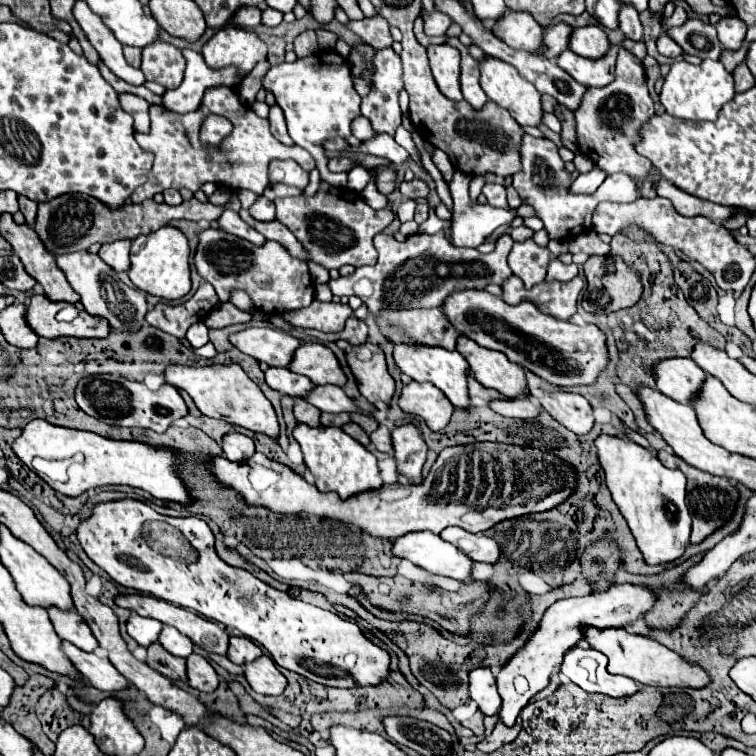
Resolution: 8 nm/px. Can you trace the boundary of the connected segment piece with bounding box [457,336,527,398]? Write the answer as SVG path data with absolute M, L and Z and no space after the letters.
M459 336L457 350L469 362L469 370L485 388L493 388L507 398L519 398L527 390L527 376L519 364L507 360L503 352L487 350L471 338Z

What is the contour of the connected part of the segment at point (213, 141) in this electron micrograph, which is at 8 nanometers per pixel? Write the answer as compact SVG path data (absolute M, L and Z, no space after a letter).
M209 114L201 124L199 138L207 148L217 148L231 134L231 130L233 130L233 124L227 118Z

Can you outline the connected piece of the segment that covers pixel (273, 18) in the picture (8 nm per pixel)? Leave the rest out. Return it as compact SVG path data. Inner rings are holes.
M263 10L263 24L265 26L279 26L283 22L283 14L279 10Z

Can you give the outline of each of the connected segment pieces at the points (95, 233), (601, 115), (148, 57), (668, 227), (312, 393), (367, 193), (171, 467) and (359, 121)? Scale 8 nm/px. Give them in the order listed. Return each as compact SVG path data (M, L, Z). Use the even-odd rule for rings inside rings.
M61 194L49 202L41 202L39 204L39 212L37 212L37 222L35 222L35 232L39 234L39 238L43 240L45 248L51 254L61 254L61 252L77 252L77 250L87 250L91 244L95 242L115 242L121 238L137 238L141 234L149 234L153 230L159 230L161 226L165 226L169 220L173 218L187 218L193 222L211 222L215 220L219 214L231 208L235 212L241 210L241 203L237 196L231 196L229 202L223 206L215 206L211 202L201 204L199 200L191 198L187 202L181 202L179 206L169 206L165 202L155 202L155 200L143 200L141 204L123 204L119 208L109 208L107 204L103 204L101 200L89 196L89 194Z
M621 48L617 52L615 80L605 88L587 88L579 108L573 110L579 152L587 154L607 176L623 172L643 180L651 170L651 162L635 150L635 144L641 142L643 124L653 114L655 110L645 82L645 66L627 48Z
M155 40L143 48L143 64L145 78L161 84L163 88L175 89L181 84L186 60L179 48L169 42Z
M637 198L631 204L601 202L593 212L593 230L595 232L605 232L609 236L615 236L627 226L637 226L647 236L651 236L655 242L677 248L685 256L697 260L715 276L717 286L723 290L741 292L747 286L747 282L755 270L755 256L751 254L751 250L747 246L743 246L735 240L731 230L727 230L725 226L721 226L705 216L695 216L695 218L681 216L681 214L677 214L677 210L673 208L673 204L667 198L653 198L653 200Z
M331 384L313 386L305 394L305 400L309 404L317 406L321 412L333 412L333 414L339 414L339 412L361 412L339 386L331 386Z
M371 168L369 172L371 172L371 182L365 186L365 190L361 192L361 196L367 200L369 206L373 206L373 208L385 208L387 196L383 196L383 194L377 190L377 186L375 186L375 168Z
M31 420L23 428L23 434L15 440L13 450L25 466L29 466L49 486L65 496L79 496L95 486L125 484L143 488L159 500L173 500L179 504L193 502L191 492L185 488L181 478L181 466L185 464L185 458L179 450L169 446L113 440L87 430L73 430L49 424L45 420Z
M359 116L353 120L353 136L359 140L371 140L375 136L373 126L365 116Z

